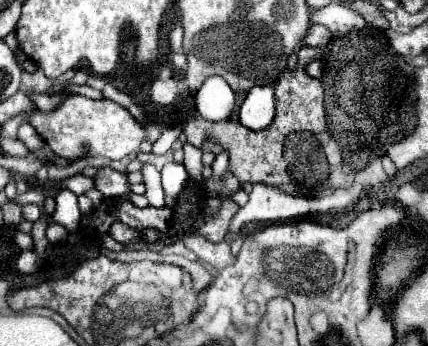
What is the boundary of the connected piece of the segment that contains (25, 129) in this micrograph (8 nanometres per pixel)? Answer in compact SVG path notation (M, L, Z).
M22 124L18 128L18 138L28 146L30 152L36 152L38 146L44 146L44 140L40 138L40 134L30 124Z

